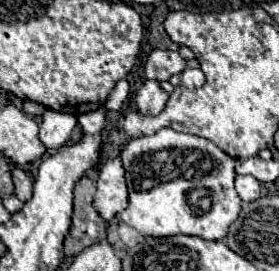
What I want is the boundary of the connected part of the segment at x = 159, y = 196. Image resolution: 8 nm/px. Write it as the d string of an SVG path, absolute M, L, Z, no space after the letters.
M160 129L154 135L130 139L130 143L120 151L120 159L128 185L128 207L120 213L120 219L132 225L144 237L196 235L208 241L220 241L228 235L230 225L240 215L242 207L234 189L234 159L204 137L180 133L174 129Z

